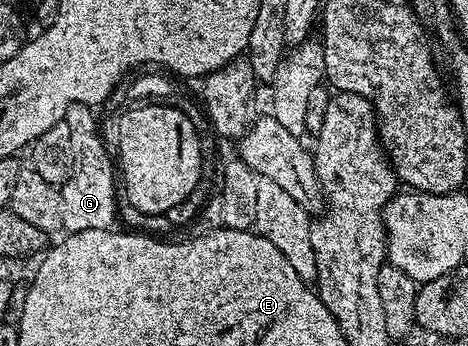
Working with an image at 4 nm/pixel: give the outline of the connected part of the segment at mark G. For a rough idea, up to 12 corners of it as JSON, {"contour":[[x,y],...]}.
{"contour":[[72,105],[68,233],[117,224],[118,173],[93,106]]}

